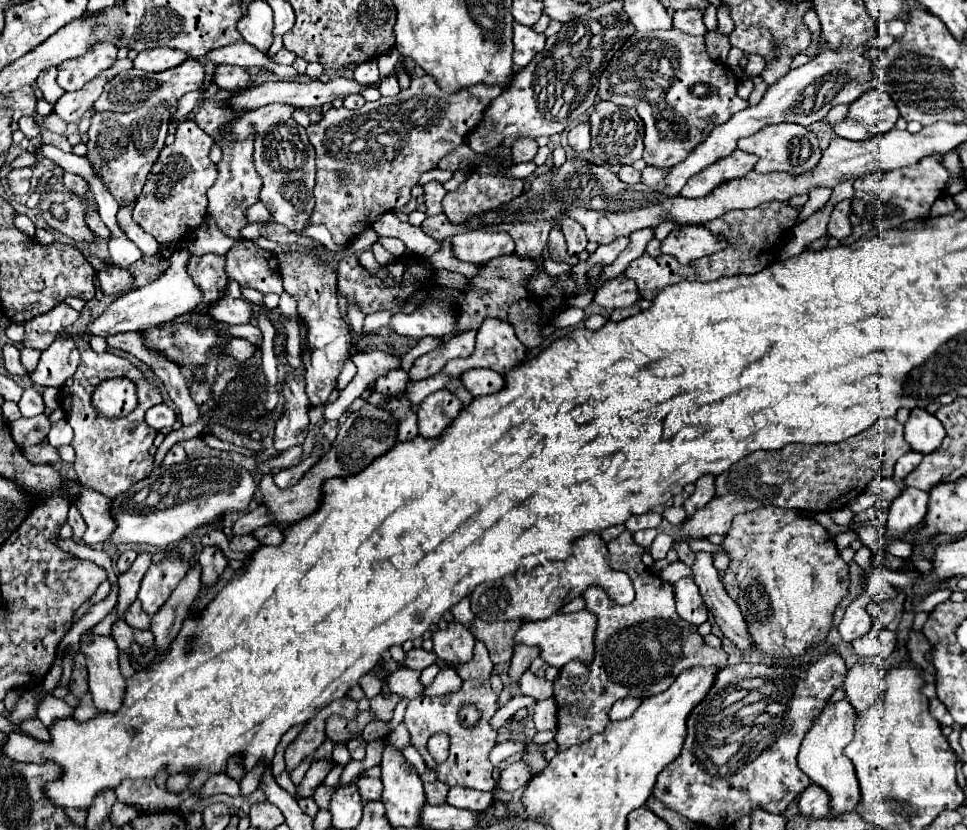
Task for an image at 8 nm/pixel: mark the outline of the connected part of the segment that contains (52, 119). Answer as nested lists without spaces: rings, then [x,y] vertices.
[[[54,113],[44,117],[43,126],[60,135],[64,135],[67,129],[67,123]]]

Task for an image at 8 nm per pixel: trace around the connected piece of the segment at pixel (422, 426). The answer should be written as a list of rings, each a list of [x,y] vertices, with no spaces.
[[[434,392],[418,408],[418,434],[422,438],[442,436],[442,432],[452,424],[460,410],[462,404],[460,400],[456,400],[456,396],[452,396],[452,392]]]

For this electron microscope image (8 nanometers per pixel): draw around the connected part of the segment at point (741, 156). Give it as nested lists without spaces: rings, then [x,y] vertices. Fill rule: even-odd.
[[[736,150],[732,156],[718,160],[716,164],[704,168],[704,172],[698,172],[692,180],[688,180],[688,184],[682,188],[680,196],[684,196],[684,198],[708,196],[720,184],[730,182],[734,178],[744,178],[750,170],[754,170],[756,162],[758,162],[758,156]]]

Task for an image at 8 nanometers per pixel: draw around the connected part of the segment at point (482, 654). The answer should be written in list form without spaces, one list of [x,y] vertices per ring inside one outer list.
[[[476,642],[472,660],[466,662],[466,664],[462,664],[460,668],[456,668],[456,672],[458,672],[458,676],[462,680],[472,680],[476,676],[480,676],[480,680],[486,680],[486,678],[490,678],[492,668],[494,668],[494,664],[488,658],[488,650],[484,648],[484,644]]]

